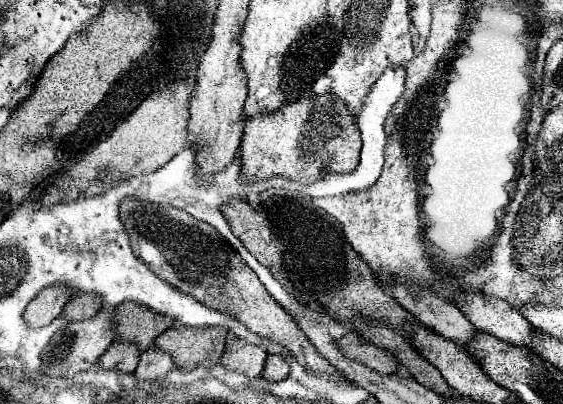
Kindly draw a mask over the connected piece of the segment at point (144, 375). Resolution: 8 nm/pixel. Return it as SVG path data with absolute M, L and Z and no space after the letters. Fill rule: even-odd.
M151 348L151 350L141 354L139 366L133 374L139 382L149 382L149 380L165 378L171 368L173 368L171 358L165 356L165 352L155 352L155 348Z

